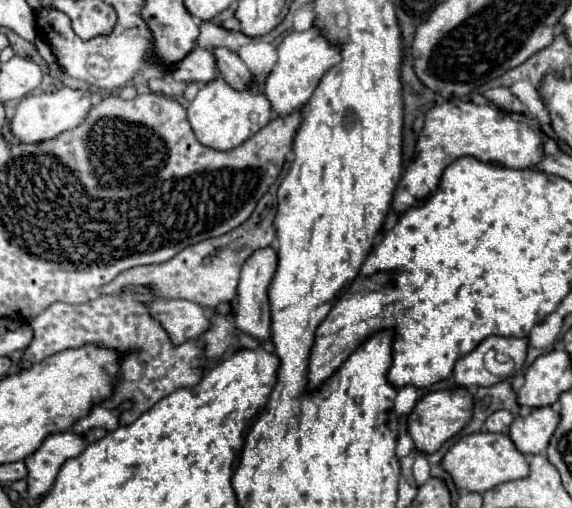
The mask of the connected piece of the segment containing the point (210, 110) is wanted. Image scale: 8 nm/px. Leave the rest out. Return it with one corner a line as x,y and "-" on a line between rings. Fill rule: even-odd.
217,78
213,82
207,82
201,86
199,94
187,108
189,124
195,132
195,138
213,150
231,150
235,146
241,146
247,138
251,138
255,132
259,132
269,120
271,120
271,104
259,92
257,80
253,80
251,90
233,90
223,78

